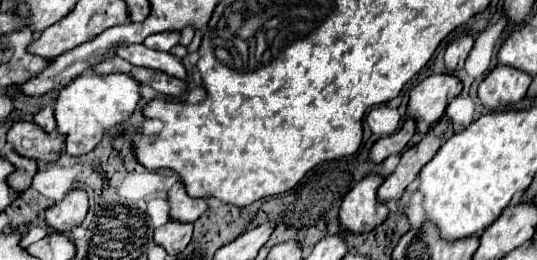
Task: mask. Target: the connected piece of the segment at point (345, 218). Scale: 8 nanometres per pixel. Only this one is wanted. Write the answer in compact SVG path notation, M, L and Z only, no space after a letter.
M380 176L360 180L340 204L340 226L350 234L364 234L382 224L388 216L386 204L378 204L376 190L382 184Z

